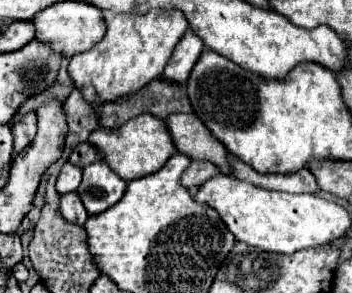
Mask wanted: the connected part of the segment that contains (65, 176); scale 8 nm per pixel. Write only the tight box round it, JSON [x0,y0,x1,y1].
[56,162,82,196]

